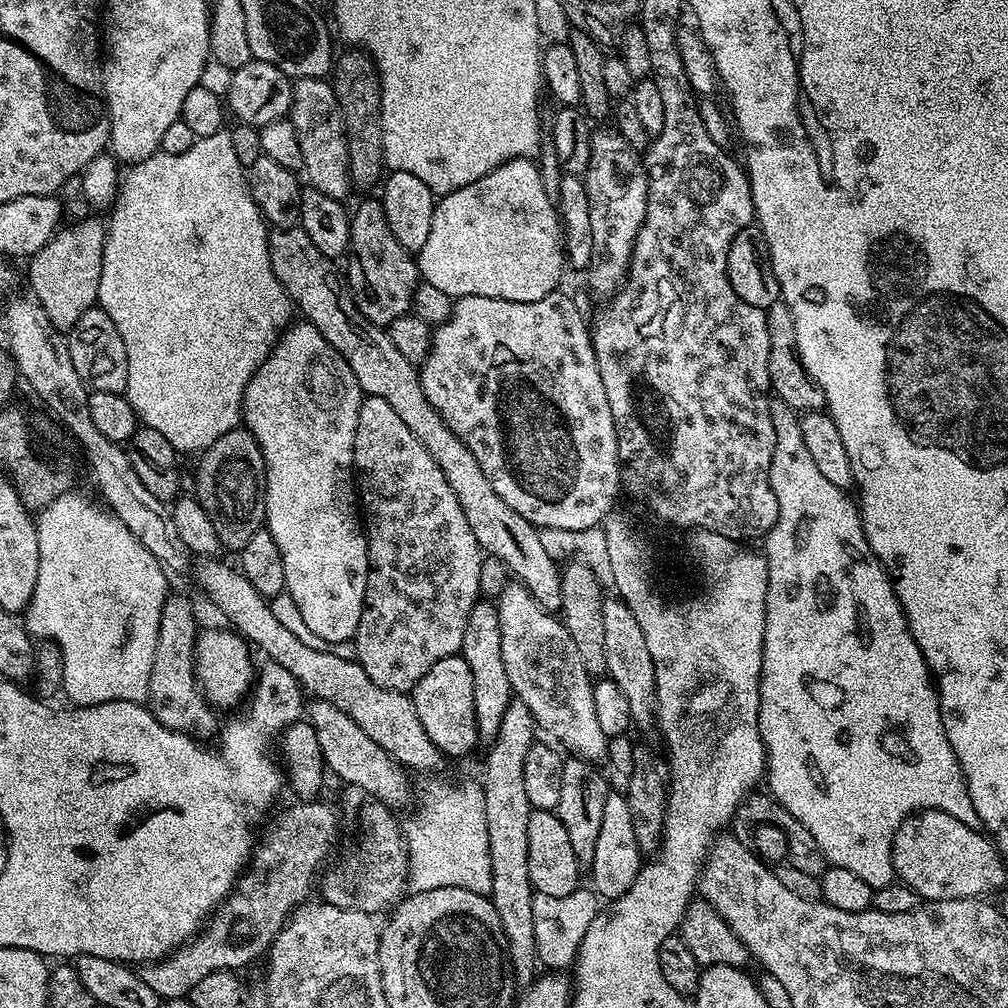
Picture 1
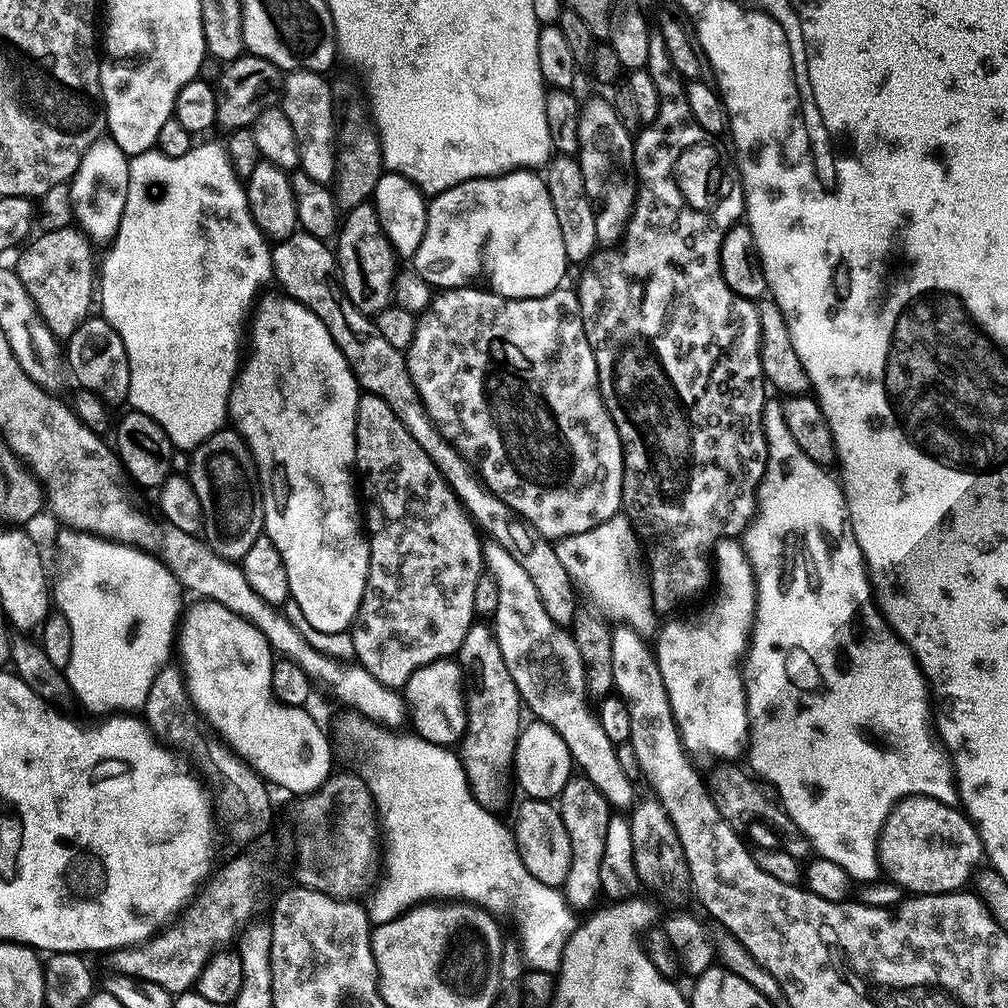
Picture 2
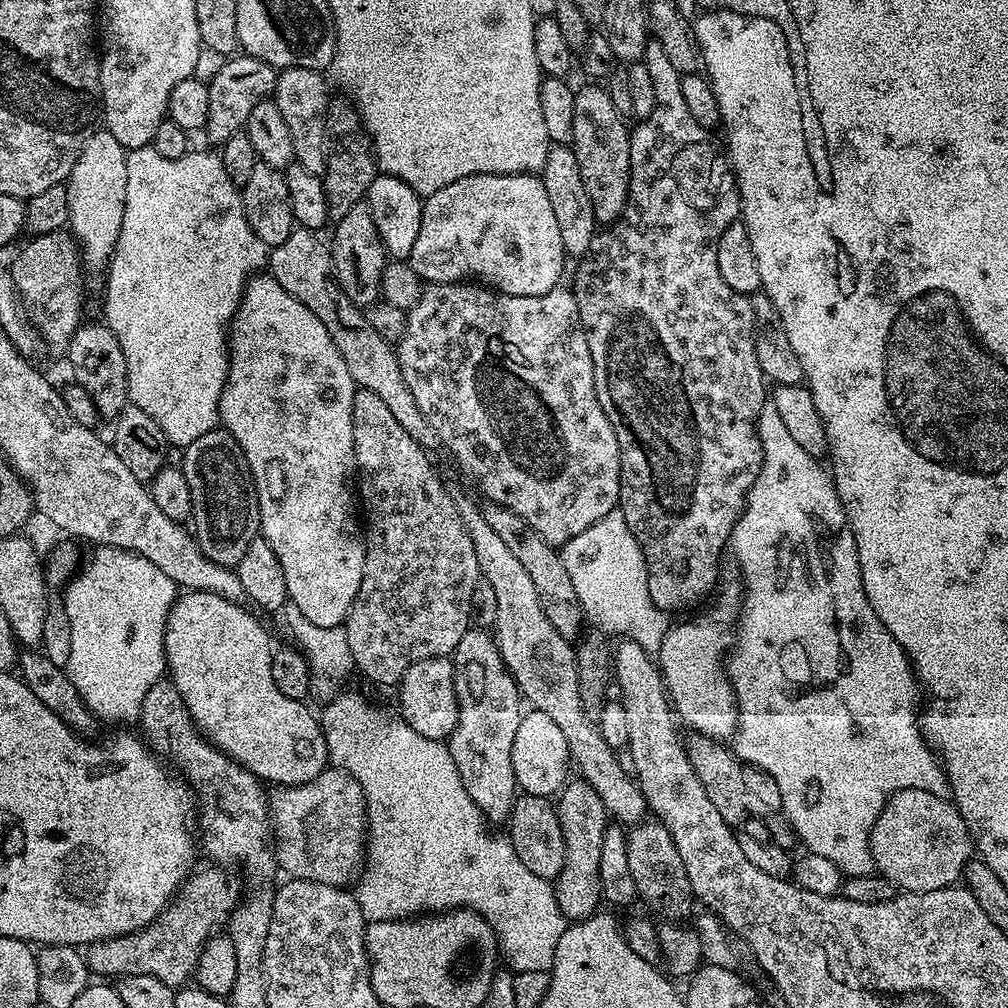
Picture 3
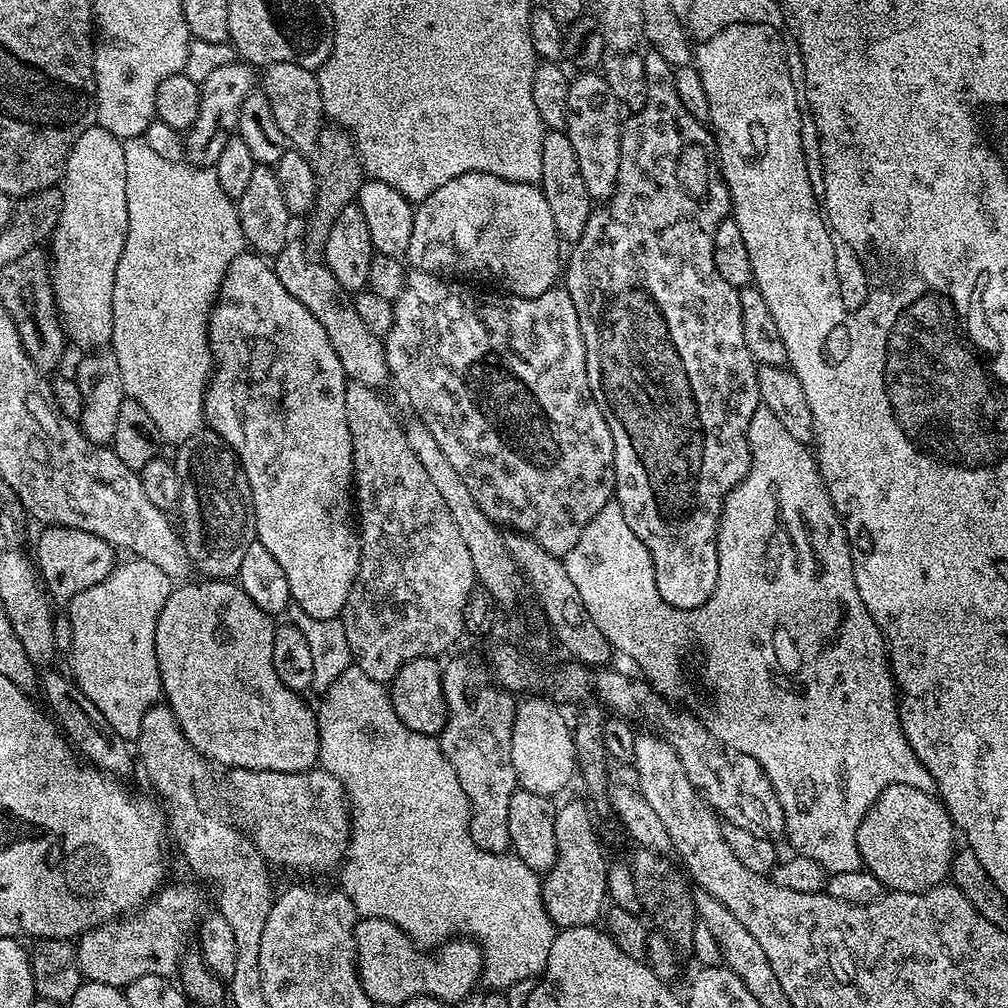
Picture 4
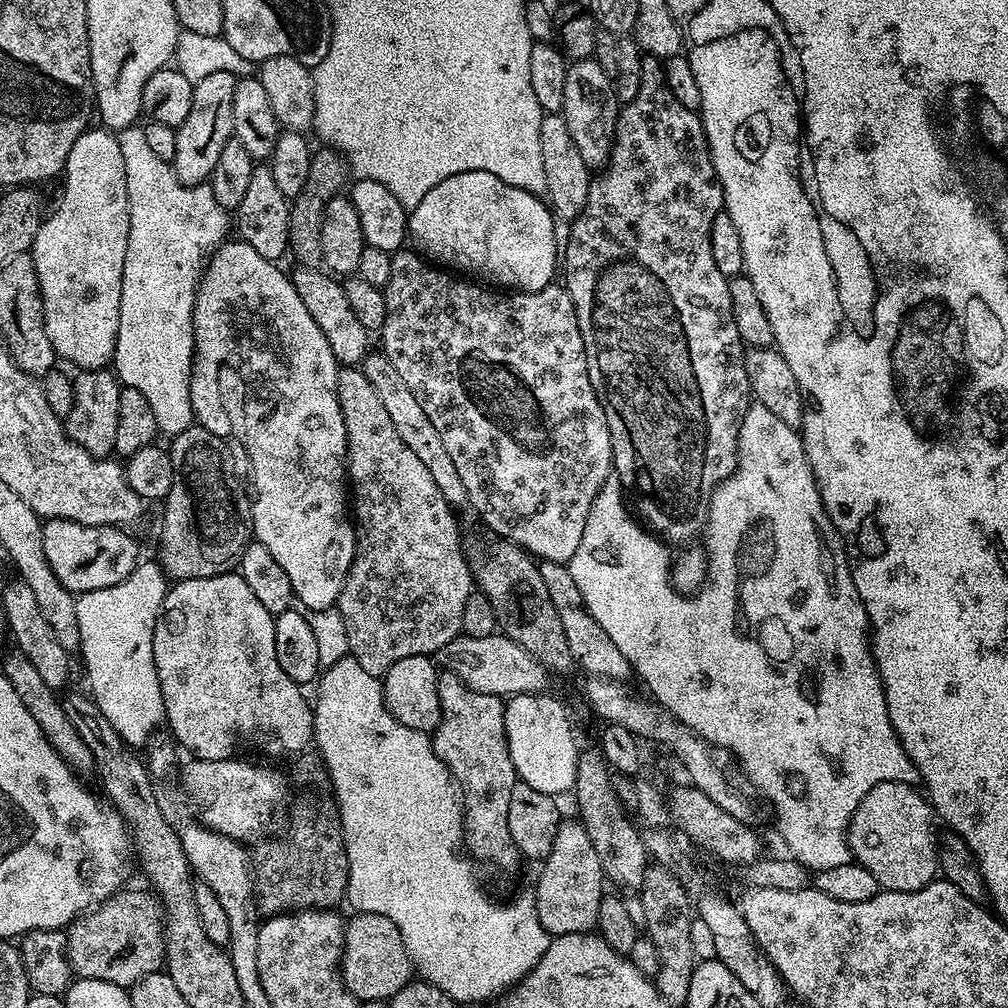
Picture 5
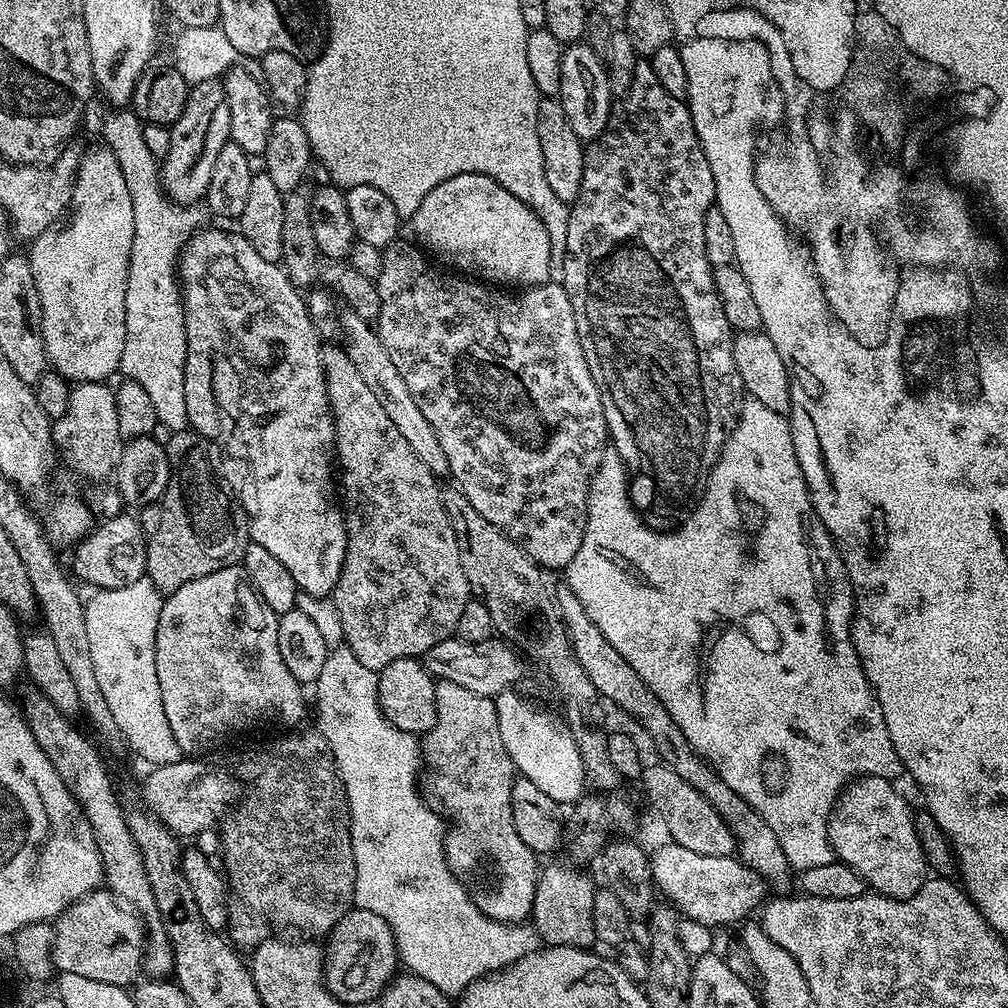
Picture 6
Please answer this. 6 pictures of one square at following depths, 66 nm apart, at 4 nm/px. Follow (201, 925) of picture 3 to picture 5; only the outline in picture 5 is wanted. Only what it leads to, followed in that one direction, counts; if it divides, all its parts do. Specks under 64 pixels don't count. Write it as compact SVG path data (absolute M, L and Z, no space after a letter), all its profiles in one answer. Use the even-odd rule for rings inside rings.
M128 891L117 892L68 925L68 961L79 979L114 982L131 989L146 974L165 967L162 909L151 891Z

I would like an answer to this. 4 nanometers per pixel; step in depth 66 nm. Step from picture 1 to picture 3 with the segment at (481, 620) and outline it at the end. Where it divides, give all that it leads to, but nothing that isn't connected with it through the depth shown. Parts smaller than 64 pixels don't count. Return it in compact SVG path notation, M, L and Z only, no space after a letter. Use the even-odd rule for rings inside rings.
M469 627L468 632L462 634L462 642L458 642L450 659L452 689L458 702L458 722L446 743L454 758L454 766L458 766L462 786L466 786L466 794L470 794L489 825L503 825L512 815L518 795L512 751L514 734L518 734L522 715L520 687L508 673L491 631Z

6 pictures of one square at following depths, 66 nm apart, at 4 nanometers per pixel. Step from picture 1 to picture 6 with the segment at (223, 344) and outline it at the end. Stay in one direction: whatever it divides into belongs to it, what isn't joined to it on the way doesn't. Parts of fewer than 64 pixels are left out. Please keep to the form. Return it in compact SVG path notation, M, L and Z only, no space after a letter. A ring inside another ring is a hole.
M112 110L104 120L103 143L114 154L114 158L118 158L118 166L122 166L122 178L126 178L126 190L130 190L130 202L134 202L134 246L130 250L130 270L126 282L126 342L119 371L124 372L127 379L138 382L142 390L146 390L154 406L156 422L165 423L173 430L184 430L189 427L184 393L184 363L188 351L178 261L182 245L205 223L205 213L200 213L196 206L173 204L165 196L158 162L150 154L150 150L146 150L146 142L142 138L143 129L144 124L140 117L132 110Z

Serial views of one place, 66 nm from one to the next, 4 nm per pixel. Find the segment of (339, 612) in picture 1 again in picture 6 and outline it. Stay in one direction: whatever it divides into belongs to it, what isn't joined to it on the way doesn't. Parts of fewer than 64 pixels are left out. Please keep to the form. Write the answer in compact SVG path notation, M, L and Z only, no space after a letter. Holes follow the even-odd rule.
M205 227L197 231L180 249L178 261L178 279L184 302L184 325L186 326L186 362L184 363L184 393L186 394L186 414L188 423L197 432L209 438L220 438L223 432L232 428L234 435L240 439L244 452L248 455L248 464L252 467L252 484L256 487L256 513L250 516L250 540L258 546L266 546L294 578L297 589L306 594L328 598L336 589L336 583L344 569L344 559L348 549L348 531L344 525L344 512L341 505L332 501L332 464L334 468L334 445L336 427L332 411L328 405L328 391L324 381L322 366L322 337L308 314L308 306L301 289L296 288L277 262L266 262L246 242L239 231L219 232L216 228Z

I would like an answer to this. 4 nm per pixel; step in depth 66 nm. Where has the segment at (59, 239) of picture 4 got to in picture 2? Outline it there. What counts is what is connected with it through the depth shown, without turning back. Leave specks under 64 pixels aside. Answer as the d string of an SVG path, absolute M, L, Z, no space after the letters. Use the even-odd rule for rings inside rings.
M101 138L94 142L94 146L90 146L90 150L86 150L78 170L72 176L72 214L75 223L87 232L93 241L111 241L118 230L130 182L129 159L114 141L110 138Z

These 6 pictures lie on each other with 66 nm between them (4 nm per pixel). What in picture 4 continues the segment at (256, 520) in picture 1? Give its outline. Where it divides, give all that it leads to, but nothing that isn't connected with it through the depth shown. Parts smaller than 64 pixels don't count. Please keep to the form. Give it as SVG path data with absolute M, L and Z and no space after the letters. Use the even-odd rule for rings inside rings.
M201 430L179 445L175 466L181 480L178 531L195 571L204 578L235 577L246 546L256 540L252 491L236 451L216 432Z

